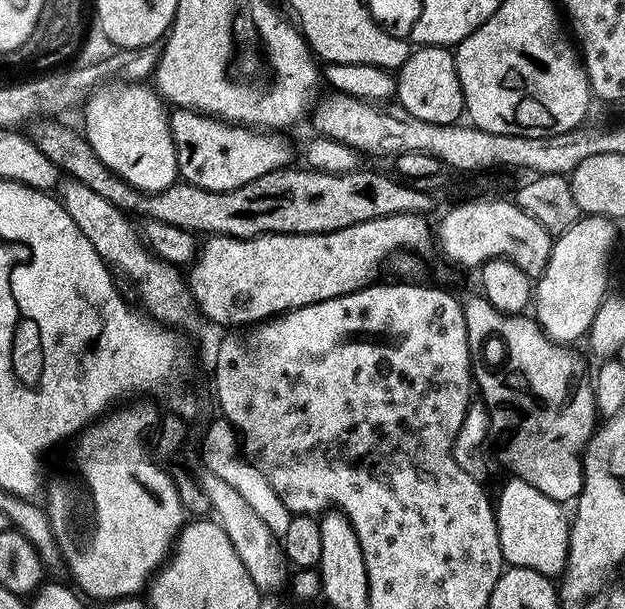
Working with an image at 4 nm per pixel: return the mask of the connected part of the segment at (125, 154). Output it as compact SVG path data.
M111 85L95 91L81 112L82 130L93 153L126 183L150 193L169 189L179 179L169 111L158 91L147 85Z

